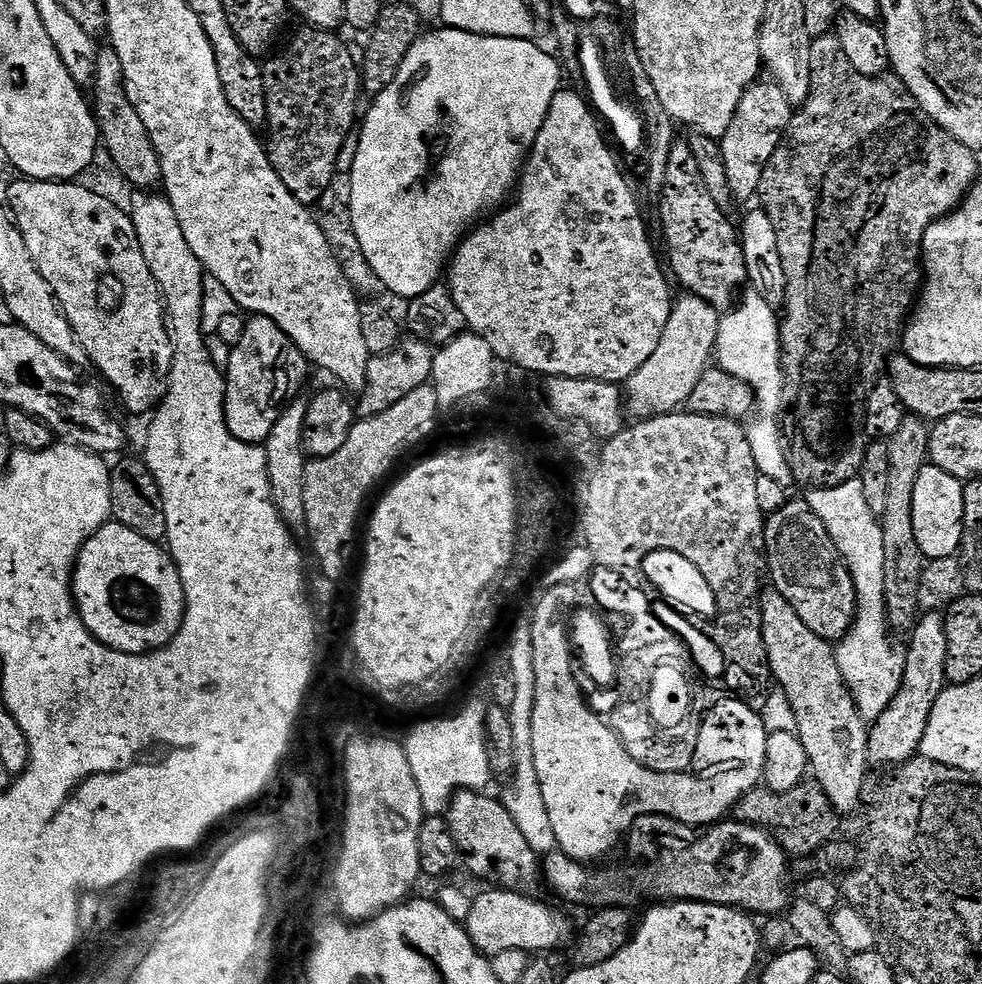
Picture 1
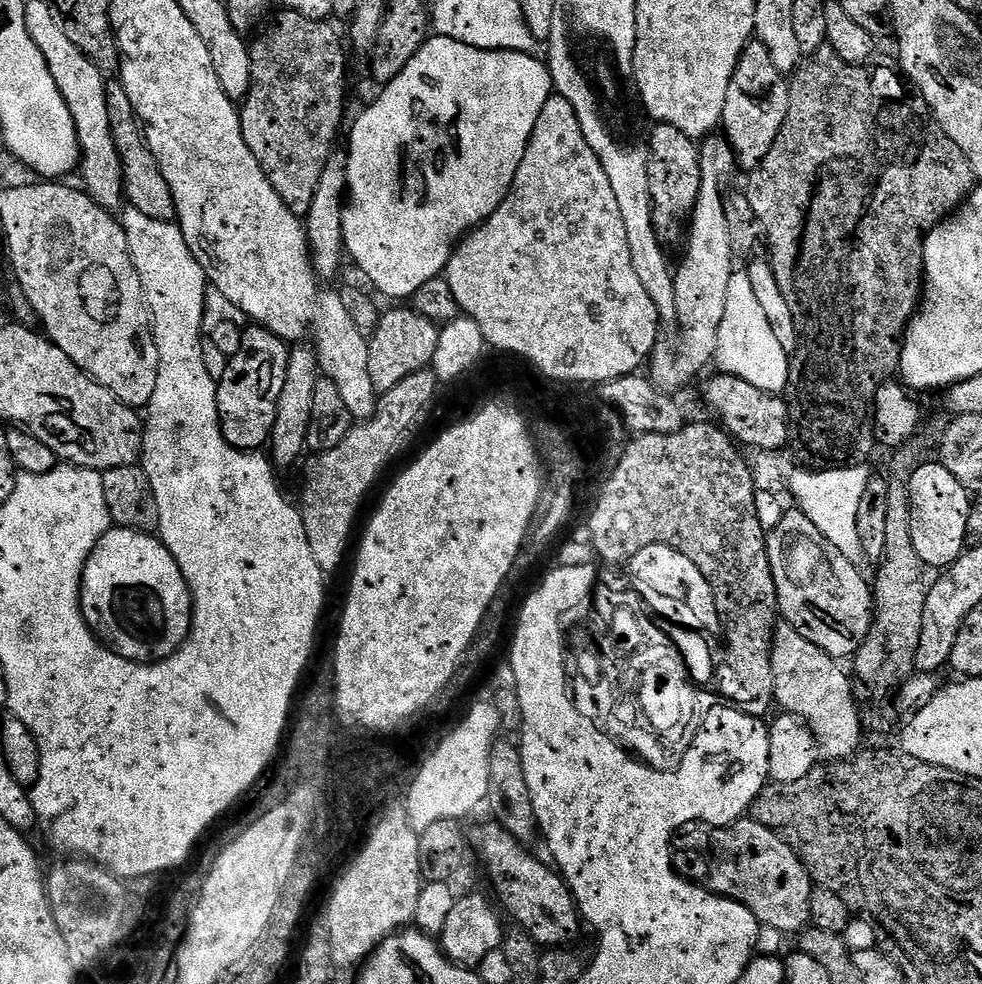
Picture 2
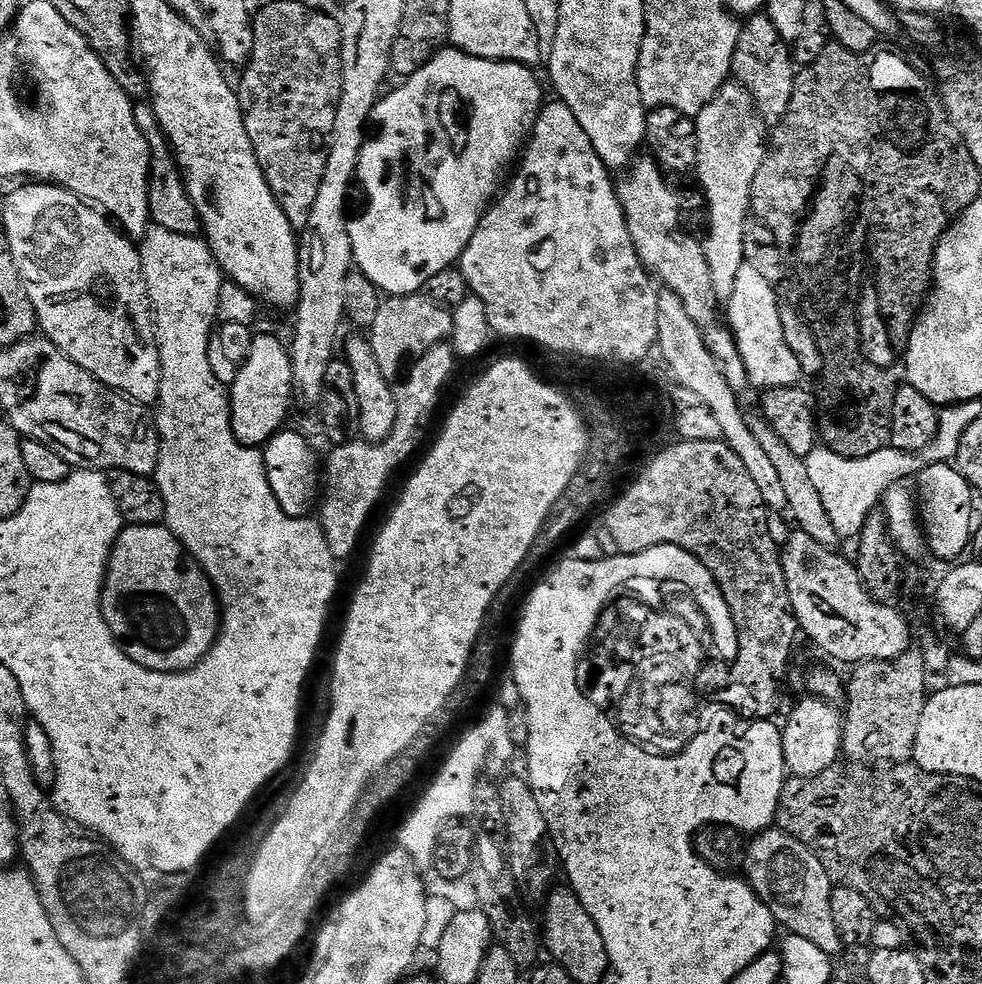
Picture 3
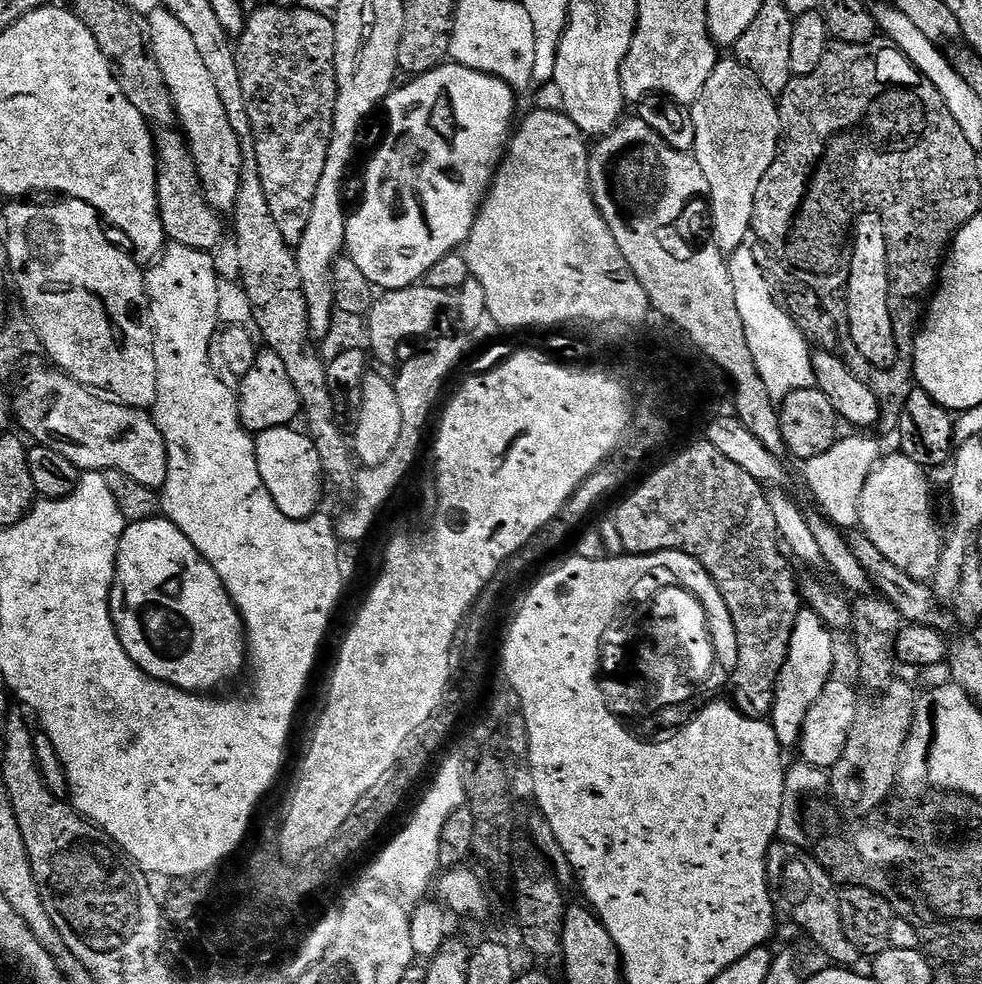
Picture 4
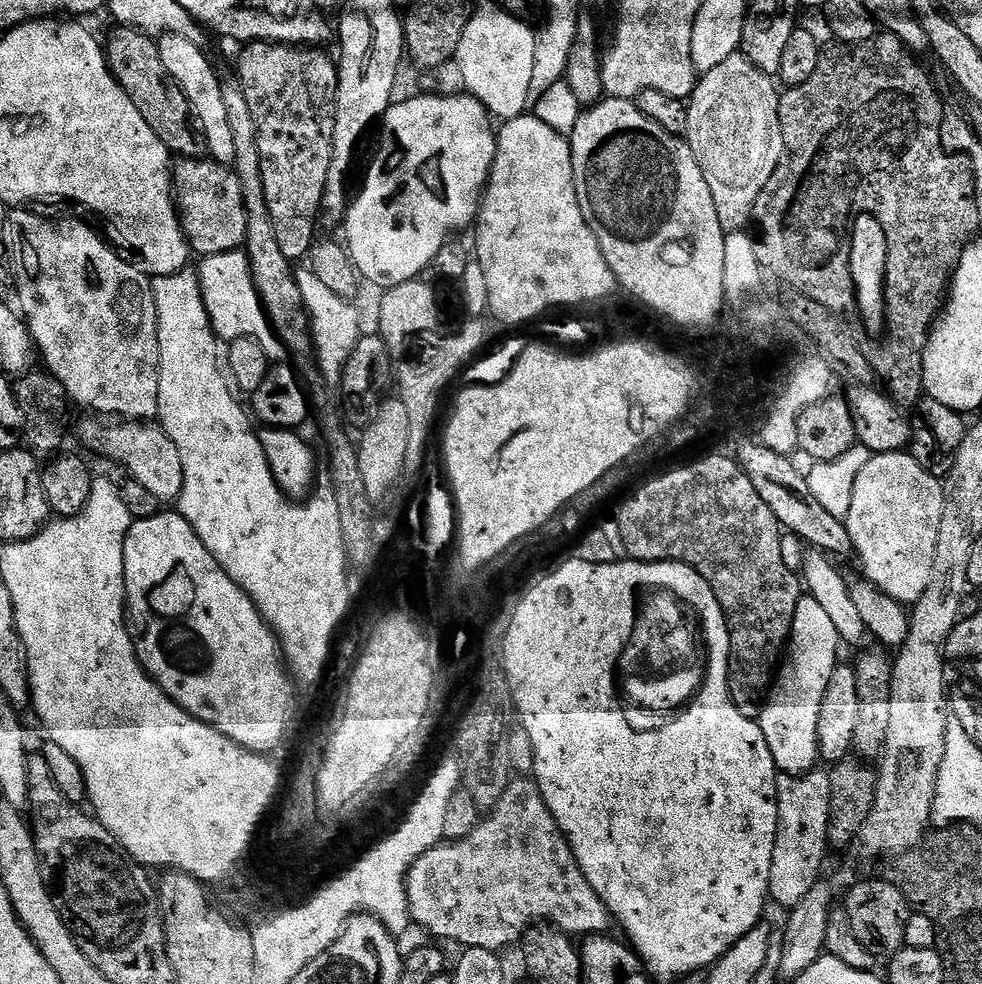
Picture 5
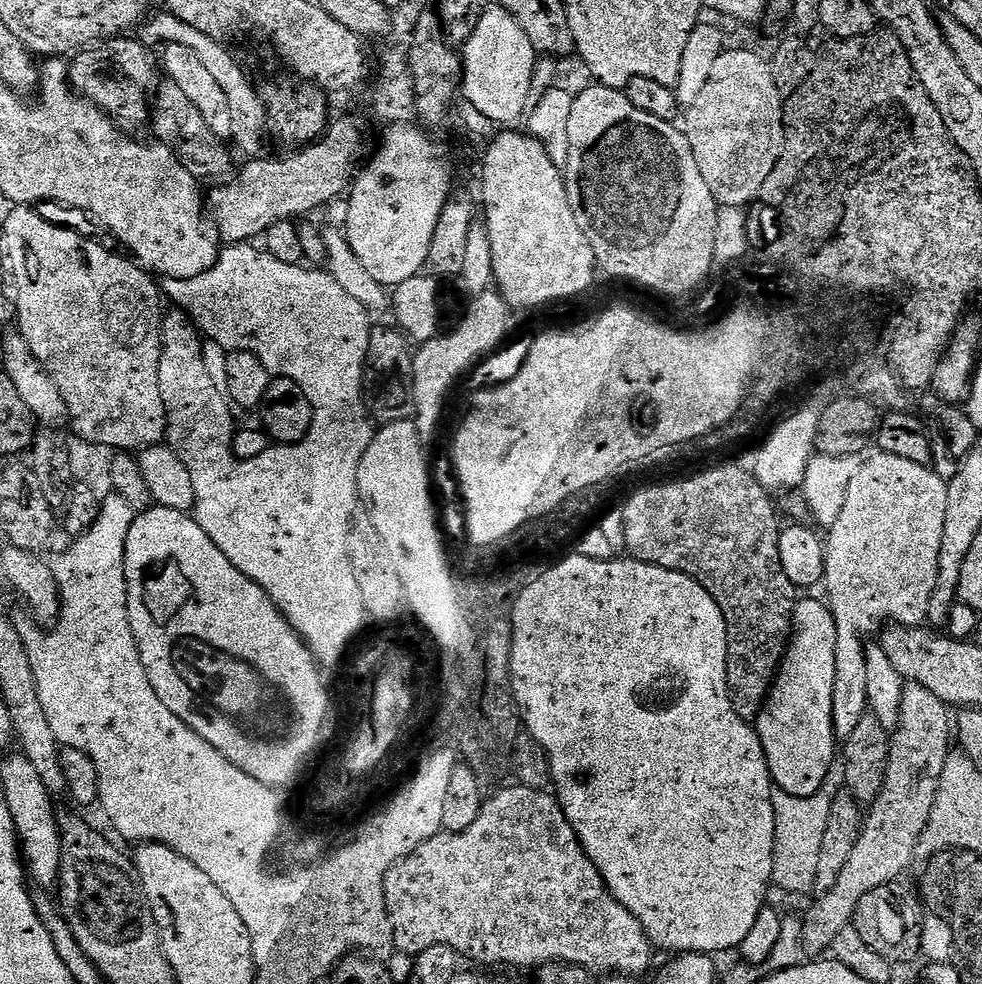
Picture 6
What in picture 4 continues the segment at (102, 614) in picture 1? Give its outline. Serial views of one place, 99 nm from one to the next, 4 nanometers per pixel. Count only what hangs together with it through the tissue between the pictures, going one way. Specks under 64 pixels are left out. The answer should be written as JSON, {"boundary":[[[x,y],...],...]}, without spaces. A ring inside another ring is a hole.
{"boundary":[[[168,519],[143,520],[137,524],[127,525],[120,542],[120,552],[117,554],[116,581],[112,588],[110,603],[112,605],[112,621],[116,623],[116,633],[120,635],[120,641],[126,650],[126,654],[130,654],[130,658],[134,663],[148,676],[153,676],[154,679],[161,680],[167,684],[173,684],[184,692],[211,693],[213,690],[216,690],[212,688],[219,686],[220,680],[226,679],[231,674],[232,660],[243,661],[245,659],[246,637],[244,635],[244,620],[240,617],[240,612],[237,610],[235,602],[230,598],[222,578],[218,578],[214,566],[210,566],[210,562],[206,562],[206,558],[202,558],[202,554],[198,554],[194,542],[190,542],[190,538],[174,522]]]}

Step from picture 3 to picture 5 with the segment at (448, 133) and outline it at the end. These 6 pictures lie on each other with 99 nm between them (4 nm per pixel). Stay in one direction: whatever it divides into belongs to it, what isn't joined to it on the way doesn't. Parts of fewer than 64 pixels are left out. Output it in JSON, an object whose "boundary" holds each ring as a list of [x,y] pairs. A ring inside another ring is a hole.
{"boundary":[[[471,94],[463,95],[412,96],[401,104],[393,103],[382,117],[384,141],[368,168],[364,189],[357,196],[355,193],[342,224],[348,235],[347,252],[359,275],[377,284],[380,290],[417,279],[430,266],[434,254],[449,243],[451,236],[448,235],[477,219],[496,157],[497,129],[481,100]]]}

